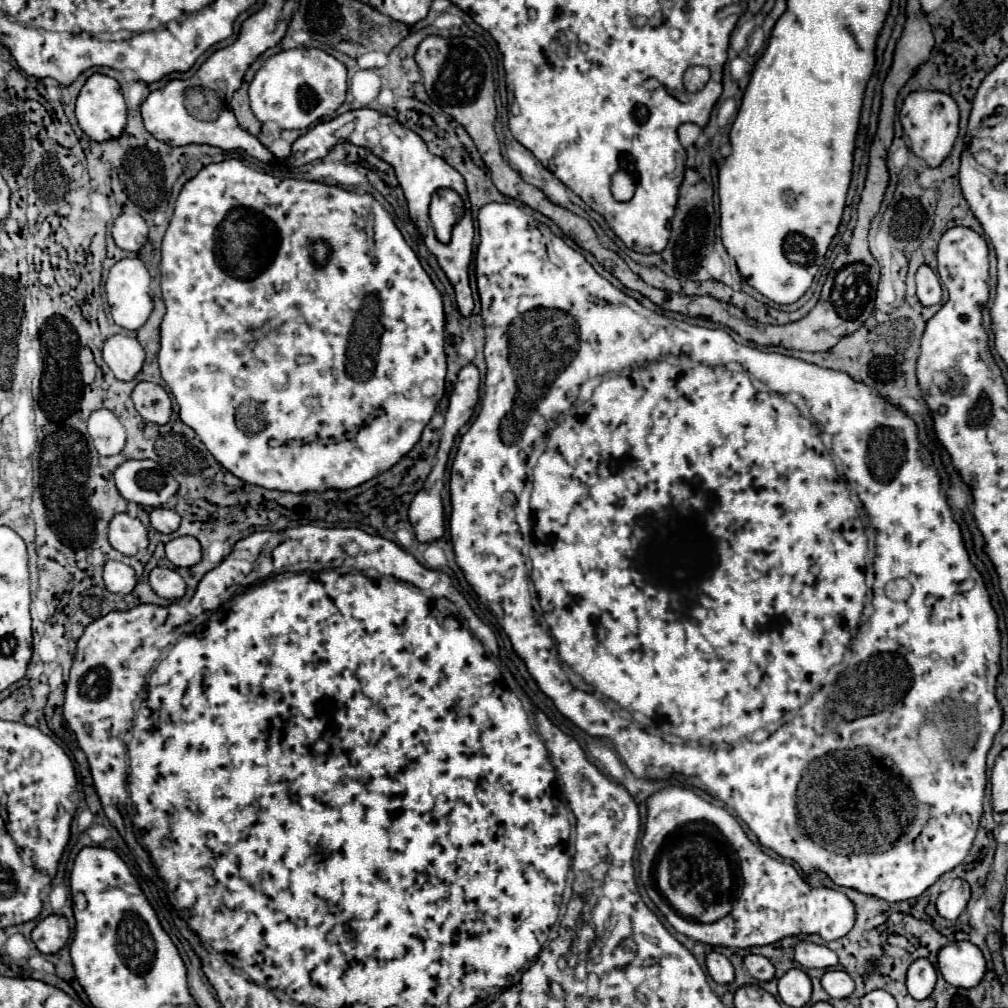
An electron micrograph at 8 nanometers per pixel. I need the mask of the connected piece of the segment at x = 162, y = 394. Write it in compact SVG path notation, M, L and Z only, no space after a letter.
M139 383L133 389L133 403L145 421L165 425L171 419L171 397L161 385Z

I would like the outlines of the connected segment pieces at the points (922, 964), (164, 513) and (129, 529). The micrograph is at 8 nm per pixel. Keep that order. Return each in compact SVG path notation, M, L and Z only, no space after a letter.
M917 959L907 971L907 989L915 999L927 999L937 981L937 971L929 959Z
M157 507L151 513L151 525L159 533L173 533L173 531L177 531L179 523L181 523L181 517L179 517L177 511L171 511L171 509L165 509L165 507Z
M117 513L109 525L109 543L123 555L137 555L149 545L147 529L137 517Z

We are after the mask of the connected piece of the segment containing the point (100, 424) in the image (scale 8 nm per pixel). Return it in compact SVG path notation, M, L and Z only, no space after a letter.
M99 409L91 413L89 417L89 435L95 441L95 447L99 455L117 455L125 447L125 429L121 421L109 411L109 409Z

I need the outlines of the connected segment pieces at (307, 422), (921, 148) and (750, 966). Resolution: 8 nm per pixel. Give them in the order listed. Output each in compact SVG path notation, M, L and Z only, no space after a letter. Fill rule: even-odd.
M227 159L203 167L197 177L193 177L181 189L175 213L169 223L169 229L161 245L161 289L167 305L167 313L161 323L161 351L159 351L159 369L161 377L171 389L179 405L179 415L185 425L195 429L199 439L205 443L209 453L235 477L255 483L265 489L305 493L305 491L327 491L327 489L349 489L357 487L377 473L391 469L403 455L407 455L413 445L419 441L421 431L435 413L437 403L445 394L445 314L443 299L425 269L421 267L413 249L405 243L403 235L395 227L391 215L375 201L371 193L351 193L339 187L323 185L317 181L301 179L279 179L267 173L253 171L237 159ZM235 207L249 207L265 213L271 221L277 223L281 233L281 247L275 261L267 267L265 273L251 281L233 279L219 269L215 263L215 229L225 219L225 215ZM315 239L325 239L331 253L325 265L315 265L313 261L313 243ZM231 311L263 311L263 327L247 329L235 335L219 335L219 321L231 321Z
M915 91L905 99L899 117L903 131L909 137L911 151L921 157L929 167L941 165L941 161L953 149L953 143L959 133L959 109L953 97L937 91Z
M747 955L745 957L745 969L757 981L771 981L775 977L773 963L763 955Z

